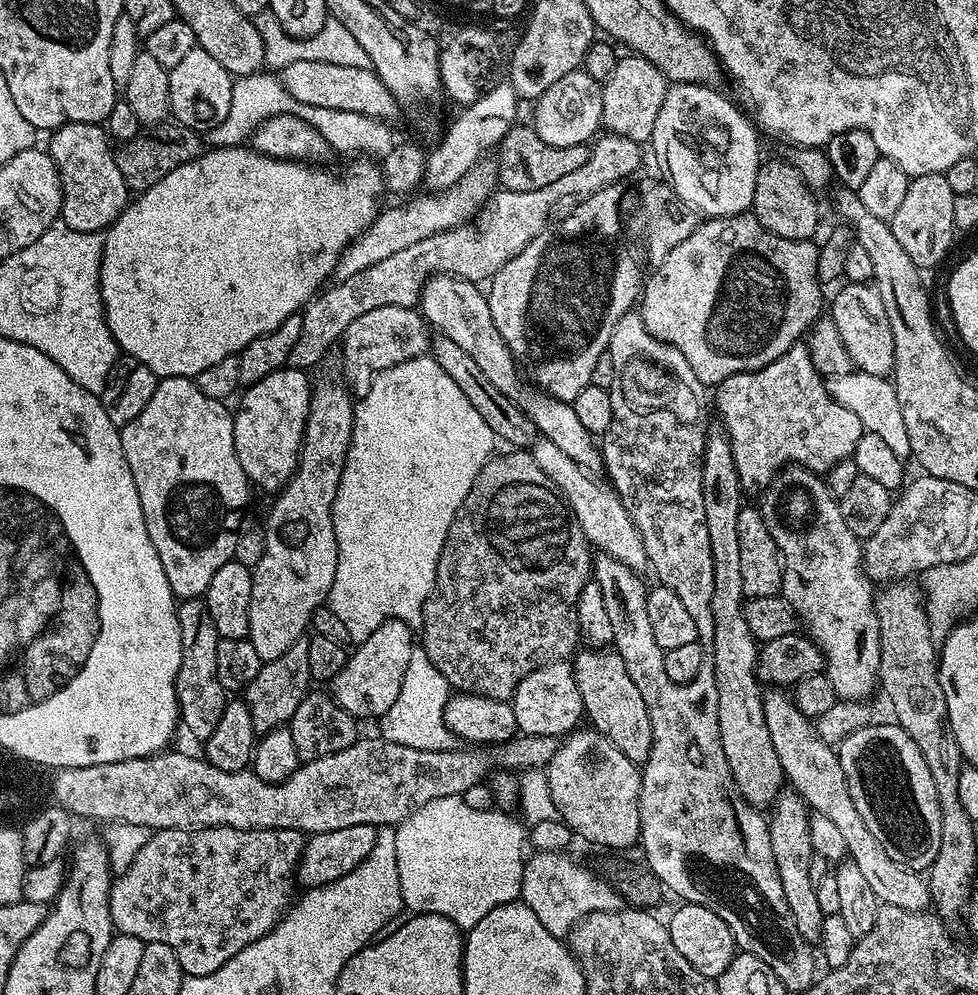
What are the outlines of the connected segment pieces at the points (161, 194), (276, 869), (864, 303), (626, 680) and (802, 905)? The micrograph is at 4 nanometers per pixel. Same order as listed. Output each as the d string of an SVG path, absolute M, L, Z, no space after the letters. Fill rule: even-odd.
M248 146L213 148L211 150L201 151L200 155L195 156L190 162L178 166L178 170L170 170L170 174L166 174L166 178L162 178L162 182L150 186L150 190L139 193L139 195L125 207L124 211L120 213L120 217L117 218L116 223L111 224L104 232L104 253L102 254L102 262L100 263L100 293L102 294L102 302L104 303L104 317L110 326L110 334L114 334L116 345L119 346L121 353L123 353L124 356L132 356L138 362L142 362L142 366L150 366L150 370L154 370L154 374L157 378L163 378L165 376L187 376L189 378L194 378L198 374L202 374L202 370L206 370L206 366L214 366L214 362L222 362L222 358L239 354L247 344L254 342L254 338L258 338L262 334L270 334L270 330L278 330L278 326L282 326L282 322L286 322L286 318L297 315L297 313L303 309L304 305L333 279L336 267L340 264L340 255L343 254L345 250L372 225L376 217L380 215L382 211L380 195L385 195L386 192L384 173L381 165L377 163L377 161L375 164L372 160L356 160L345 170L342 176L335 176L334 173L327 172L326 169L320 167L324 166L313 166L311 163L298 160L279 160L273 156L262 156L259 152Z
M161 828L153 831L148 837L148 841L142 846L142 850L138 850L138 854L134 858L134 862L130 862L130 866L125 872L119 873L118 878L112 882L112 922L115 931L121 936L133 936L144 941L145 944L150 942L162 942L162 946L170 946L178 954L178 962L182 966L185 976L205 976L206 974L214 974L214 970L218 970L218 966L222 966L226 962L230 962L230 958L234 958L234 954L238 954L238 950L242 950L250 942L254 942L258 938L265 936L271 928L280 921L286 909L293 903L294 895L292 896L292 880L294 884L294 873L297 871L300 855L304 853L304 845L306 843L305 833L298 830L290 830L289 828L267 828L266 830L242 830L241 828Z
M848 282L843 286L845 288L842 289L833 300L831 297L830 308L832 304L832 309L830 309L830 315L834 326L838 326L838 334L842 338L842 346L846 346L846 354L850 354L850 362L852 363L853 369L858 372L865 372L866 374L874 374L875 376L891 377L892 367L894 366L894 330L890 330L890 318L886 318L886 306L882 306L882 294L880 293L879 287L872 282L866 284L853 284Z
M591 646L583 650L575 653L572 669L578 682L578 694L582 694L585 717L589 721L592 719L591 727L614 742L614 746L618 746L618 750L622 750L630 762L643 766L652 749L652 727L640 688L634 686L622 658L614 650Z
M784 790L772 801L767 821L770 846L774 850L774 866L778 866L778 878L782 878L782 894L786 894L787 905L797 923L798 932L804 940L819 941L824 915L818 907L816 884L810 878L810 858L814 854L810 846L810 809L796 792Z

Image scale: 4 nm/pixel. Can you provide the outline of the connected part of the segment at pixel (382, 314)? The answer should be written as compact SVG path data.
M381 306L378 310L369 310L362 314L362 318L354 318L350 326L344 331L342 345L344 344L344 376L343 383L353 397L359 398L366 395L372 385L372 377L382 370L394 366L398 362L406 362L410 358L425 355L430 348L430 325L416 308L406 306Z

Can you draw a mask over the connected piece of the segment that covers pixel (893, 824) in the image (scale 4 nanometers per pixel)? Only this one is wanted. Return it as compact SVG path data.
M873 722L862 730L854 730L850 738L843 740L838 745L838 755L850 792L868 817L874 838L882 842L882 848L889 858L917 873L931 869L934 858L938 858L938 846L942 842L942 810L938 802L938 790L934 790L934 778L930 778L930 766L926 766L922 750L914 746L914 738L910 738L910 734L906 734L906 730L902 730L895 722Z

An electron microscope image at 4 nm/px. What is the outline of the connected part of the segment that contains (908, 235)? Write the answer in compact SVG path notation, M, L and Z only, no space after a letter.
M943 172L914 176L909 179L906 199L892 215L890 223L894 238L898 238L898 243L904 247L906 254L910 254L910 262L914 262L921 270L942 263L944 255L952 248L952 235L957 235L958 232L954 222L955 197Z

